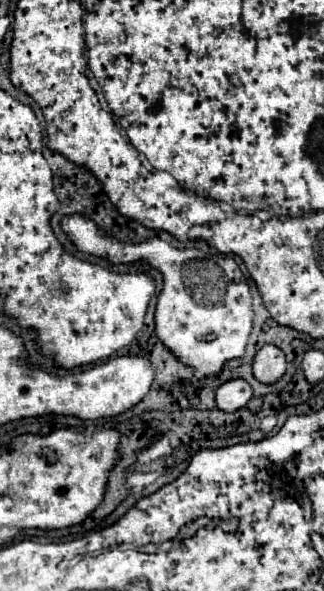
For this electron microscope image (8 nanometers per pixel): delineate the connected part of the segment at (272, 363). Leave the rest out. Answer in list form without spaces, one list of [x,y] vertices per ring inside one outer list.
[[[264,345],[254,357],[252,371],[260,383],[266,385],[276,383],[286,371],[286,359],[282,349],[278,349],[276,345]]]

